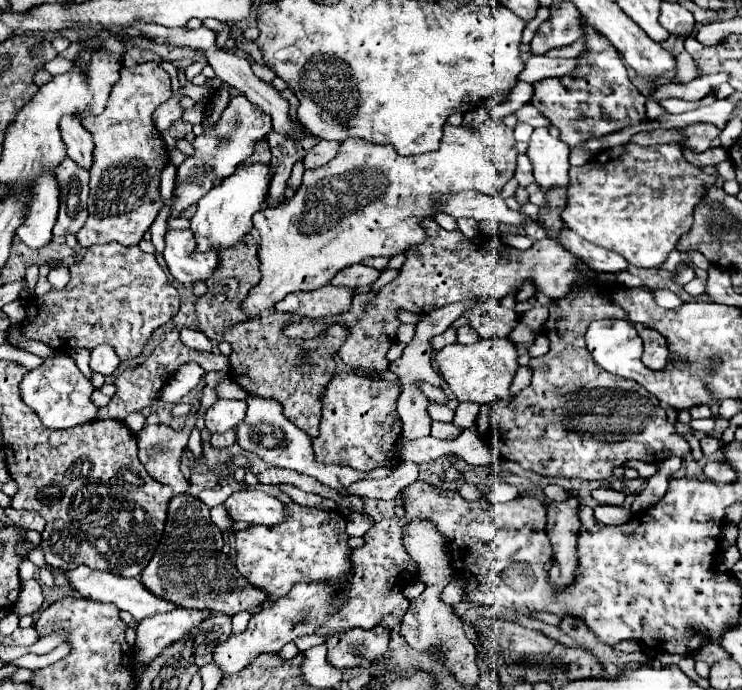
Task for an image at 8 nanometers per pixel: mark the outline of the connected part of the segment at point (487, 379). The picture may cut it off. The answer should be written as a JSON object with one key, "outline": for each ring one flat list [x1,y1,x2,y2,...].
{"outline":[[479,338,475,344,449,344,435,354,439,374,459,402,489,404,495,398,511,398,509,386,517,372,517,350,511,340]]}

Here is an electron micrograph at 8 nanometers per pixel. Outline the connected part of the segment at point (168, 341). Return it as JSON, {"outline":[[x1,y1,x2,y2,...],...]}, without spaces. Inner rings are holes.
{"outline":[[171,330,167,332,165,340,153,350,153,354,139,366,139,368,127,368,125,372,121,372,115,380,115,386,117,386,117,394,111,398,111,402,99,410,99,420,119,420,123,422,127,414,131,412,139,412,143,408,151,408,157,398,159,398,159,392,163,388,163,384,173,376,173,372,185,364,185,362,191,362,195,360,205,372,229,372,229,358,223,356,223,354,207,354,207,352,195,352,191,348,187,348,181,340,179,340,179,330]]}

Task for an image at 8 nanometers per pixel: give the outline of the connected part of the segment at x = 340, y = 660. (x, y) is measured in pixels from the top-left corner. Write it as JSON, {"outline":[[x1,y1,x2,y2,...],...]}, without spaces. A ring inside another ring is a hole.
{"outline":[[377,626,371,630,351,628,351,632,343,632,343,636,329,636,327,644,327,660,335,668,355,668,373,664,389,654,391,630]]}

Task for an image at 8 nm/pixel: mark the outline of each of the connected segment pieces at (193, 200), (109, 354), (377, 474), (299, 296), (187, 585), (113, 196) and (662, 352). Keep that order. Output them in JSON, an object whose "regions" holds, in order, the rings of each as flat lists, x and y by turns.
{"regions":[[[241,94,233,96,227,108,223,110,223,116,219,116,219,120,215,122,215,128,209,128,201,136,195,136,193,140,195,152,177,166,173,198,165,202,171,208,169,218,179,218,183,210,187,210,191,204,197,204,197,200,213,188,215,180,231,176,237,164,247,160,253,154,253,146,259,140,265,140,269,132,271,132,271,116,259,112,259,108,251,106,251,102,247,102,247,98,243,98]],[[103,344,103,346,97,346,91,350,89,366,93,372,99,372,103,376,111,376,119,366,119,358,111,346]],[[249,396,247,414,243,418,243,424,239,424,239,428,235,428,235,436,237,436,237,444,243,450,261,456,265,462,269,462,273,466,289,468,289,470,295,470,301,474,309,474,309,476,317,478,319,482,331,486,333,490,337,490,343,496,348,495,347,488,353,482,363,478,385,478,401,463,401,460,397,458,395,462,369,472,357,472,349,466,339,466,339,464,319,464,319,462,315,462,315,456,313,456,311,438,283,416,283,406,279,402,275,402,271,398,261,398,261,396]],[[323,286,313,292,295,292,285,296,275,304,275,312,287,312,299,318,319,320,327,316,337,316,339,312,347,312,351,306,353,290,341,286]],[[191,494,175,496,171,500,163,540,147,568,141,572,141,582,151,594,191,610,215,610,235,616,237,612,255,614,259,604,263,604,263,592,251,588,247,580,241,580,235,564,223,554,223,538,209,518,209,508]],[[157,62,137,64,133,68,123,66,121,78,113,86,103,114,83,116,81,124,95,142,89,218,77,234,83,248,103,242,137,246,163,208,163,200,159,196,159,174,169,162,169,156,157,128,153,126,151,114,171,94,171,78]],[[637,324,637,330,639,330,639,336,641,336,643,346,645,346,643,356,651,356,651,362,665,362,665,360,669,360,667,342,665,342,665,338,661,334,653,332,651,328,647,328,643,324]]]}

